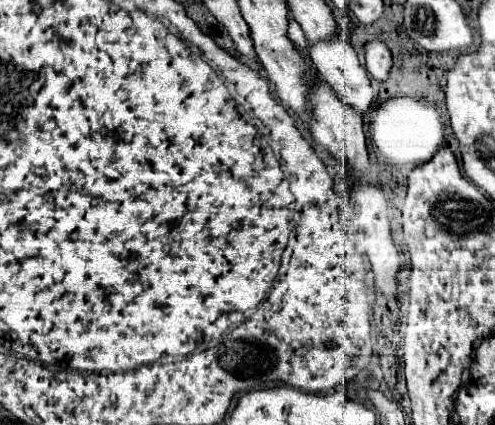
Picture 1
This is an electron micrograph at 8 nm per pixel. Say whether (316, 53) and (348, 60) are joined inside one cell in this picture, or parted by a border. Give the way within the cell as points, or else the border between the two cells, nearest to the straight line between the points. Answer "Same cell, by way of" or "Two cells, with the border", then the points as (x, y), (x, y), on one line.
Same cell, by way of (332, 55)

